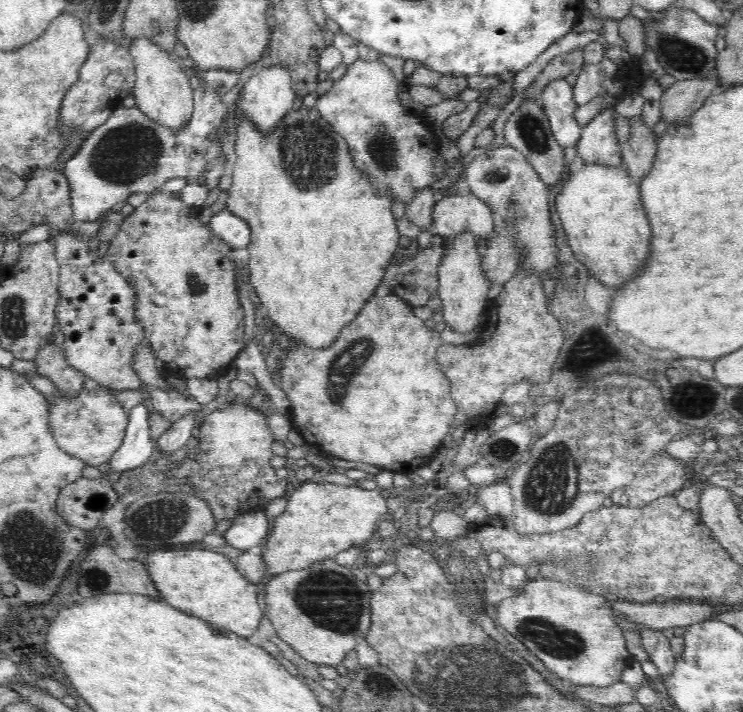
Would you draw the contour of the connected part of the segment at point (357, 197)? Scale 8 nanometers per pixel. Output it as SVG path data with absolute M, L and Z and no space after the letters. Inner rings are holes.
M301 107L292 108L288 113L288 122L276 130L276 138L260 138L252 126L240 126L240 146L235 146L235 160L232 169L232 186L227 191L227 211L238 218L242 218L251 230L251 242L248 249L250 258L248 260L250 279L249 282L254 287L256 294L260 296L262 304L268 310L268 316L276 322L276 326L292 340L298 340L300 344L310 349L327 349L335 342L336 336L339 336L350 320L354 320L362 311L363 306L375 293L377 286L382 282L387 272L387 267L398 252L400 233L396 226L396 220L393 216L393 207L386 201L382 195L378 195L368 182L365 174L358 174L357 170L352 170L351 156L348 154L348 148L344 138L340 136L329 124L321 117L316 108L308 109Z

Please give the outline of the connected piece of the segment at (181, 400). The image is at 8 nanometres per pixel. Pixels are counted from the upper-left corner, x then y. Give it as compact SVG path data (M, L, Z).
M142 384L140 390L145 394L145 397L150 398L153 410L172 421L172 424L185 414L198 411L202 407L194 397L185 397L183 393L176 390L166 391L162 387L147 384Z

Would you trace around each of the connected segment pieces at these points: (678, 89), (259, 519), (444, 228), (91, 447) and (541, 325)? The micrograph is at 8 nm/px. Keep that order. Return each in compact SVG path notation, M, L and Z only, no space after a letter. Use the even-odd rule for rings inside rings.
M716 79L676 81L664 91L660 98L660 108L667 126L679 123L694 114L706 102L706 99L720 89Z
M249 511L235 519L224 532L226 546L231 546L240 553L264 542L270 532L270 519L264 511Z
M464 188L450 198L439 197L432 217L436 235L451 239L470 232L480 247L491 240L490 234L496 230L488 206Z
M106 387L92 390L82 389L73 397L57 390L54 402L51 402L50 425L60 446L68 455L82 459L87 465L98 466L109 462L122 444L128 426L129 414L118 403L115 394Z
M524 272L514 273L508 282L503 284L499 296L489 302L486 311L486 321L481 323L478 339L475 342L463 345L452 345L442 343L438 348L436 359L440 356L440 366L444 366L444 374L448 376L451 382L452 400L456 402L458 414L456 422L452 422L452 428L470 428L474 426L487 426L489 418L496 408L496 404L501 402L502 394L508 386L516 382L530 380L534 384L548 382L552 376L552 364L556 362L556 357L560 347L564 342L562 335L562 326L556 317L554 317L547 307L547 299L544 295L542 281L537 276L524 274Z

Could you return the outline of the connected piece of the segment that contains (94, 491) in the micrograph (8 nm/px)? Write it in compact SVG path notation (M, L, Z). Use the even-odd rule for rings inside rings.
M103 475L95 479L80 477L60 490L56 510L72 525L84 531L94 530L107 508L116 504L118 495L112 488L113 478Z

